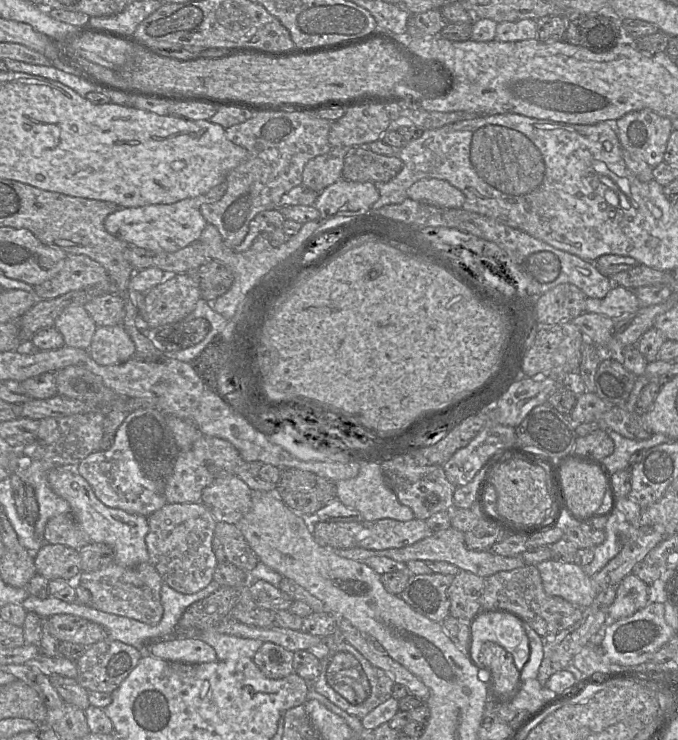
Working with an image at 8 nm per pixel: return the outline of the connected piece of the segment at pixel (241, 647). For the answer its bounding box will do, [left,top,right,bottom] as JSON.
[199,631,263,661]

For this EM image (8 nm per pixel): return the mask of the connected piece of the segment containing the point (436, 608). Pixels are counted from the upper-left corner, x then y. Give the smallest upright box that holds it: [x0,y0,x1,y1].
[400,572,453,623]

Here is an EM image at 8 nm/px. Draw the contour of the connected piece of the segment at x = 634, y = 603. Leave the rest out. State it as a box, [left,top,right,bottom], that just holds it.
[608,573,648,622]

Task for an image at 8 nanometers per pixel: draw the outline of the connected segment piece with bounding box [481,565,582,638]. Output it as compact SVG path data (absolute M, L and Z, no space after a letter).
M524 565L510 571L501 571L485 580L481 596L482 611L505 611L516 615L542 638L553 637L573 626L582 618L582 608L558 597L548 595L536 566Z

